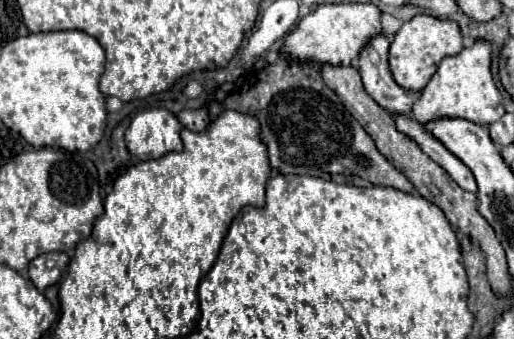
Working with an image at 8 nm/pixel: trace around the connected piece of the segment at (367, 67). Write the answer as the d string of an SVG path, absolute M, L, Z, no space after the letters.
M387 35L373 37L359 55L359 73L363 77L365 91L389 113L393 115L411 115L413 103L421 93L405 91L399 87L389 71L387 63L389 39Z

